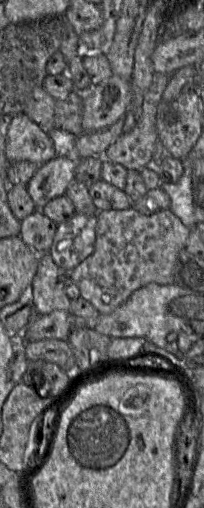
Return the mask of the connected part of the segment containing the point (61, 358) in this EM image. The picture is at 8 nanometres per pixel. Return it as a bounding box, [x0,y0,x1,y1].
[27,339,76,375]

